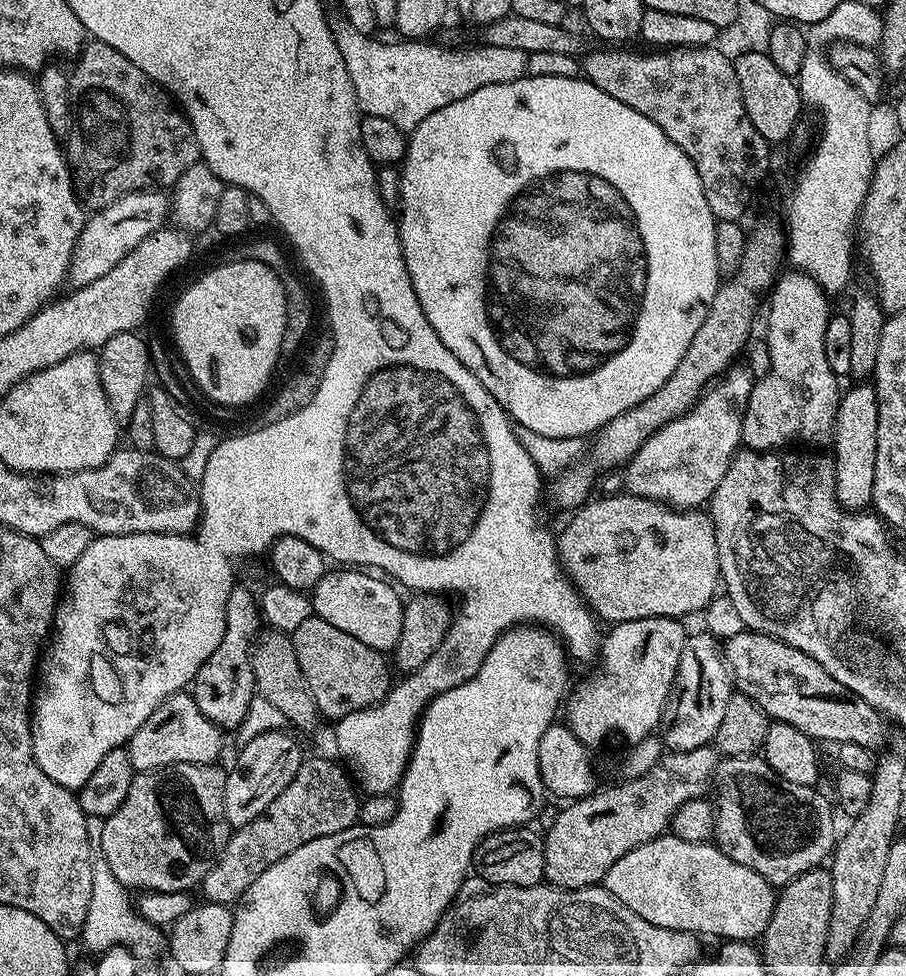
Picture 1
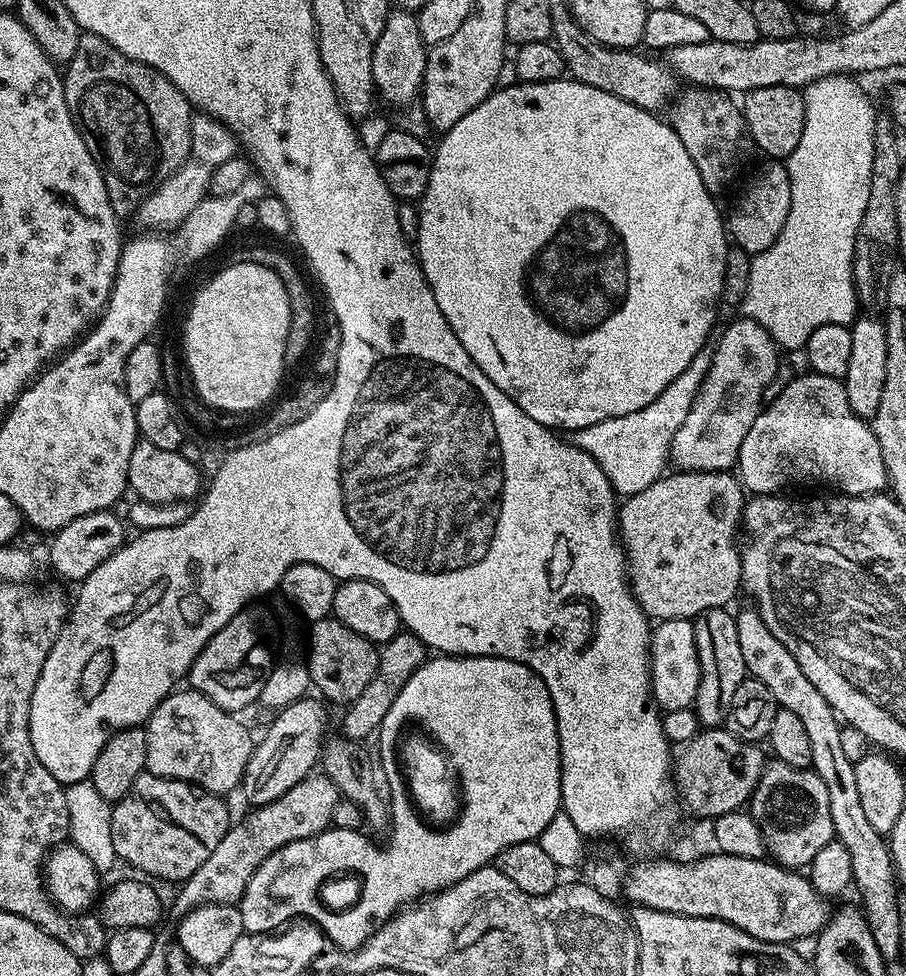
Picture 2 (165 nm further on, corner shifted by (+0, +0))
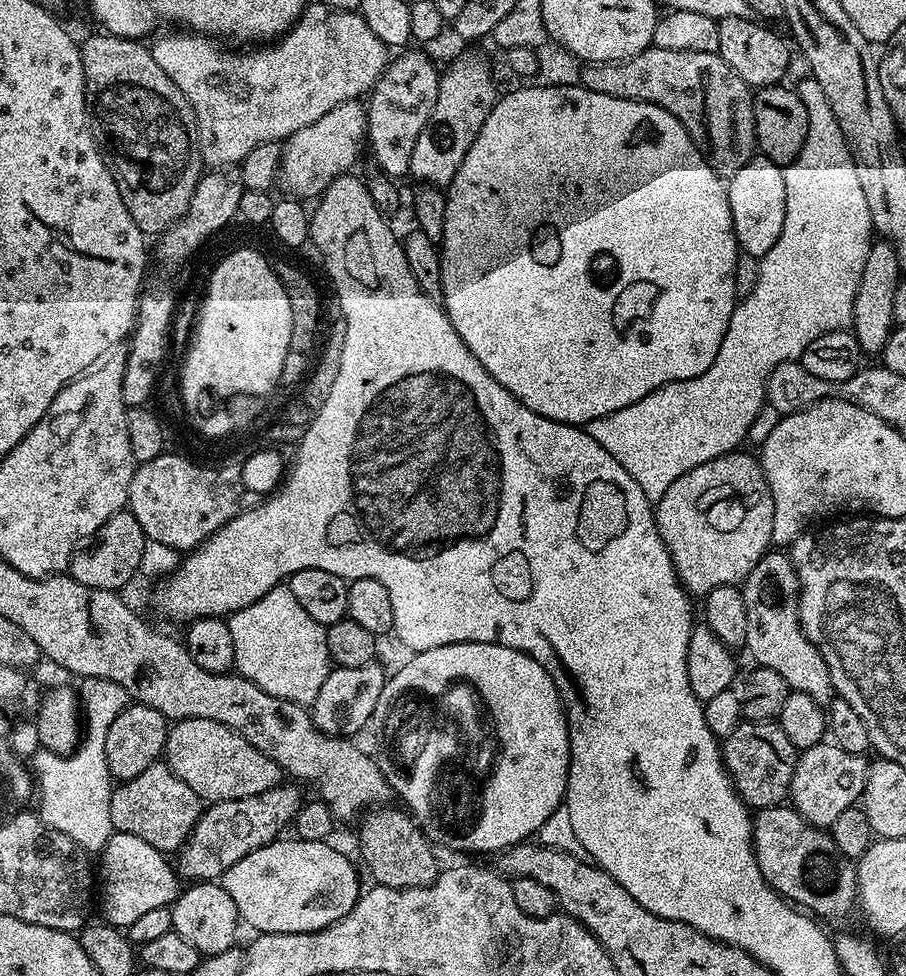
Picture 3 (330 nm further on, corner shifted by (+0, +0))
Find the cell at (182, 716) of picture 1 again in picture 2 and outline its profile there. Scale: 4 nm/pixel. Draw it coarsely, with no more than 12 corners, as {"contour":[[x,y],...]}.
{"contour":[[191,686],[150,714],[147,772],[241,787],[254,736]]}

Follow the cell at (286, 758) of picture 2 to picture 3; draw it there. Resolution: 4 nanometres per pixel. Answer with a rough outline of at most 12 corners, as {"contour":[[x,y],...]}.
{"contour":[[333,667],[310,705],[325,736],[369,727],[386,671]]}

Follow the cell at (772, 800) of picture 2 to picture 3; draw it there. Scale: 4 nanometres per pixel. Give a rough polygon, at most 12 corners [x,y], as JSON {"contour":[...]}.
{"contour":[[803,749],[791,807],[831,829],[863,797],[867,755]]}

